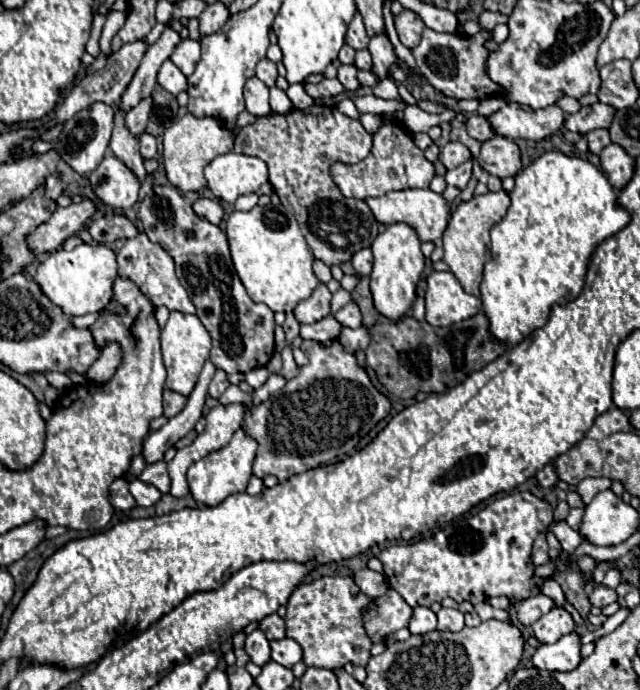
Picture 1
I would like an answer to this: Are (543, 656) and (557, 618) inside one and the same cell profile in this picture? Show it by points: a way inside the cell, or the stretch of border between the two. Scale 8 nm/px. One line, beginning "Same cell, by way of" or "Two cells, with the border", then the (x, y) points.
Two cells, with the border (541, 644), (556, 643), (556, 641), (559, 641), (562, 637), (564, 637), (564, 635), (568, 635), (568, 633), (573, 633), (577, 630)

